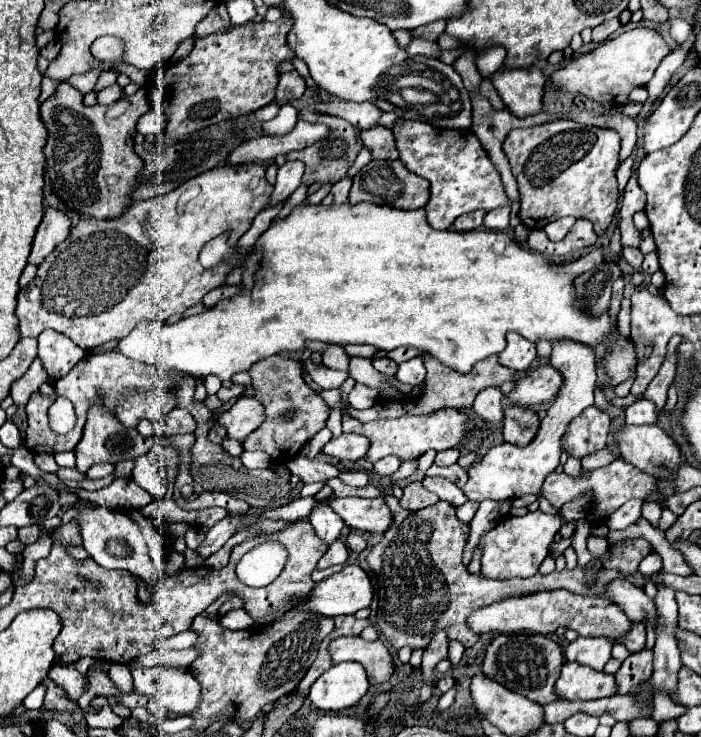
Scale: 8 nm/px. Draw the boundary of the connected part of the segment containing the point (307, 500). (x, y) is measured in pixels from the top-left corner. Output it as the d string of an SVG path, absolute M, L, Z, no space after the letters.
M300 497L300 499L290 501L290 503L284 505L284 507L264 511L262 517L270 517L270 519L286 519L286 521L298 521L298 519L308 517L308 515L310 515L310 509L312 509L314 505L316 505L314 497Z

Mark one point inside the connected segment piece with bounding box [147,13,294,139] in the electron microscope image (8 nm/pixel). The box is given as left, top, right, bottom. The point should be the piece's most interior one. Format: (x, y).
(227, 75)

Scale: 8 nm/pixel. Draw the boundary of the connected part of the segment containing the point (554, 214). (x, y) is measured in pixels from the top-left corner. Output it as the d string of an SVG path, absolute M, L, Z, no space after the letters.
M552 121L538 127L528 129L512 129L502 143L502 151L510 159L512 173L518 181L520 191L520 219L528 229L543 229L549 222L562 215L576 215L582 219L592 221L596 235L602 235L610 225L616 199L618 199L618 185L616 185L616 169L620 165L620 135L614 129L600 129L600 127L586 127L574 121Z

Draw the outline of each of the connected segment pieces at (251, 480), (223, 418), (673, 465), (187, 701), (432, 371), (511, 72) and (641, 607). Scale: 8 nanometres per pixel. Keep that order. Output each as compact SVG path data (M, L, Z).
M208 421L198 423L196 429L196 443L192 447L192 477L198 481L200 487L204 487L206 491L224 491L228 495L234 495L236 499L246 501L248 505L252 505L254 509L266 509L268 505L272 505L276 499L282 499L288 491L290 491L290 483L288 479L278 477L274 471L270 469L256 469L250 471L246 469L238 457L232 457L222 445L214 445L208 441Z
M238 397L230 407L226 407L226 411L218 419L218 423L226 427L228 437L240 443L244 443L246 437L252 431L256 431L264 421L266 413L262 403L258 399L248 399L248 397Z
M626 425L616 433L620 457L640 471L666 481L682 463L676 441L658 425Z
M158 665L152 669L132 669L134 693L156 697L172 713L192 713L200 705L200 683L186 669Z
M422 353L422 361L424 361L424 365L426 365L426 381L424 381L424 393L414 401L408 401L408 403L404 403L404 409L408 411L408 413L412 413L412 415L424 415L424 413L432 413L432 411L438 411L438 409L444 409L444 407L454 407L454 409L458 409L458 411L466 411L466 409L470 409L472 407L472 401L474 401L474 397L480 393L480 391L484 391L486 387L500 387L502 383L506 383L506 381L518 381L520 377L526 377L528 375L528 371L532 371L532 369L538 369L538 367L542 367L542 365L548 365L550 361L548 359L542 359L542 357L536 357L534 359L534 363L530 365L530 369L526 369L526 371L514 371L514 369L508 369L508 367L504 367L504 365L500 365L498 363L498 355L492 355L492 357L486 357L486 359L482 359L482 361L478 361L474 367L472 367L472 371L470 373L458 373L458 371L454 371L454 369L448 369L444 363L440 363L436 357L432 357L430 353Z
M528 67L528 69L500 69L492 77L492 85L506 103L506 107L512 111L516 117L528 117L528 115L538 115L544 111L544 85L546 85L546 75L540 67Z
M618 579L612 581L606 595L620 605L620 609L630 617L630 621L644 623L646 619L650 619L650 623L644 625L652 625L654 631L658 629L658 613L654 607L654 599L650 599L642 589L630 585L628 581Z

